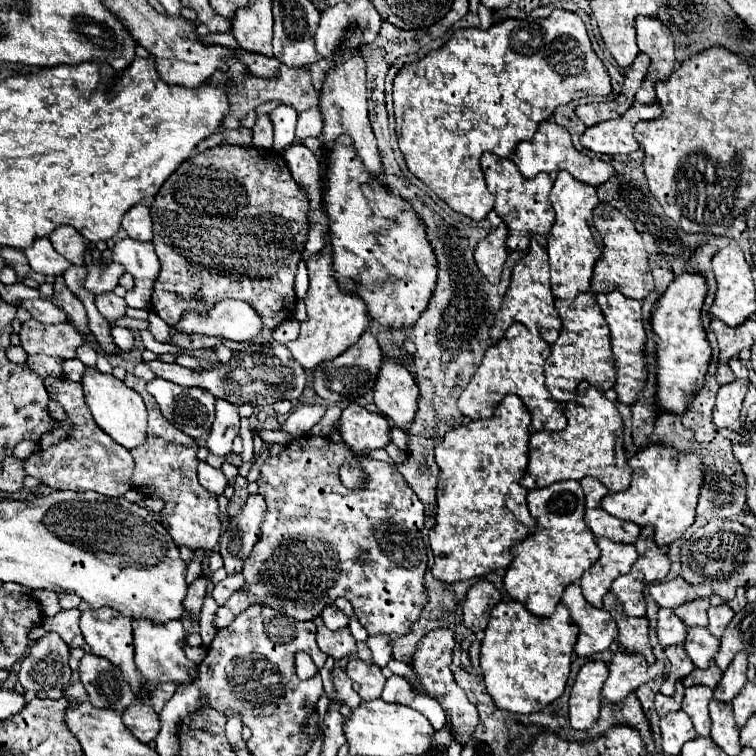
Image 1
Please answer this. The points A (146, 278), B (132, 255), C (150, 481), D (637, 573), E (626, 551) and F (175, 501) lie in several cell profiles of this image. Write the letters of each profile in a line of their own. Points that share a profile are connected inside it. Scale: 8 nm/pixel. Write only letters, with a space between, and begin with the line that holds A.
A B
C F
D
E

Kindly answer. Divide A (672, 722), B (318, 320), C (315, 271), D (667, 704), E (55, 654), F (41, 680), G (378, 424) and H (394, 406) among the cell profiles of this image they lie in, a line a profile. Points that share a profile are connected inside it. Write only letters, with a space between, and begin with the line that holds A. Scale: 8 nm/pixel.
A
B C
D
E F
G
H

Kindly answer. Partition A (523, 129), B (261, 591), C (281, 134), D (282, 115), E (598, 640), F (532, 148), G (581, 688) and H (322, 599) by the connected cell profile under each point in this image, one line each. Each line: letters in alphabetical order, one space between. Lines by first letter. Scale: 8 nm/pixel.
A
B H
C D
E
F
G

